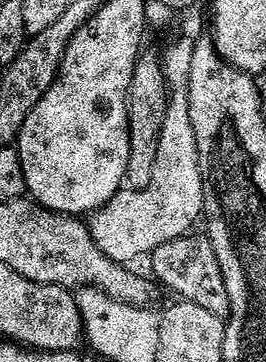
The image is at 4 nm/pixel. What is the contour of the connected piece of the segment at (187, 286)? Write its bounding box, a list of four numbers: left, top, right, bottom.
[149,235,231,317]

